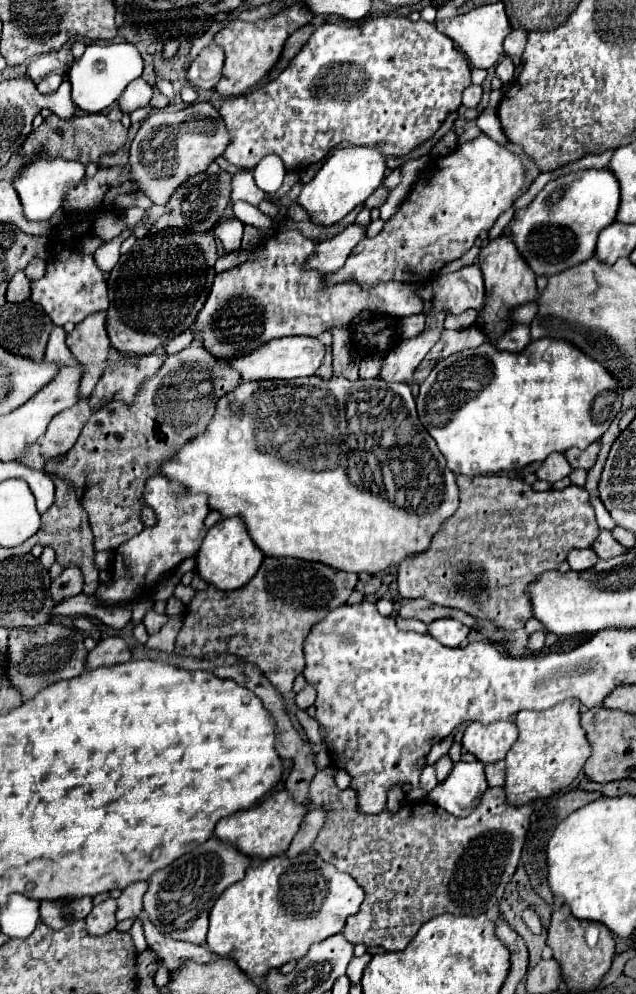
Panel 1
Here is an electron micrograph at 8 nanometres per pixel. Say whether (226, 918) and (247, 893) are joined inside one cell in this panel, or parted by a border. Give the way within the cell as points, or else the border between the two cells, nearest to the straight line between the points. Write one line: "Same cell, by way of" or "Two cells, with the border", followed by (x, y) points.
Same cell, by way of (239, 908)

